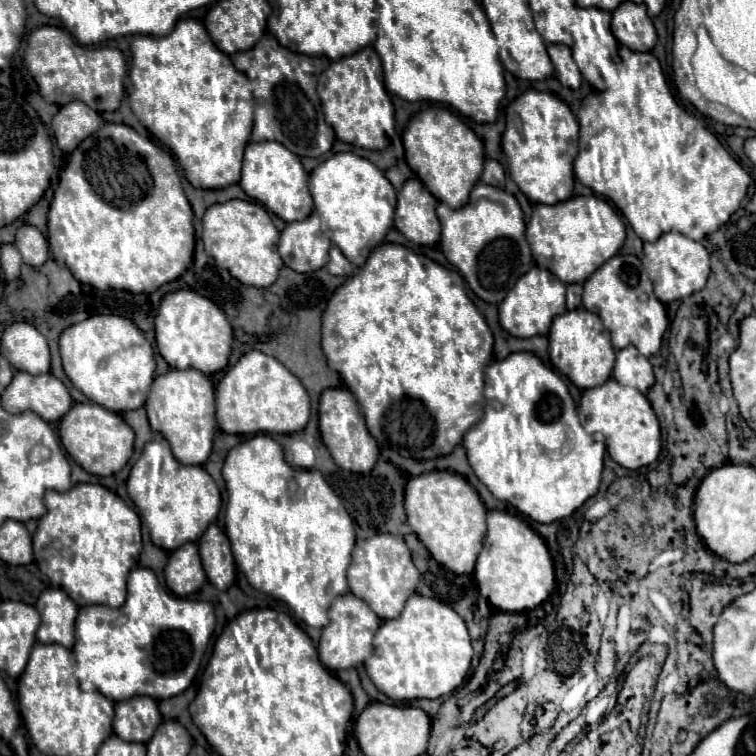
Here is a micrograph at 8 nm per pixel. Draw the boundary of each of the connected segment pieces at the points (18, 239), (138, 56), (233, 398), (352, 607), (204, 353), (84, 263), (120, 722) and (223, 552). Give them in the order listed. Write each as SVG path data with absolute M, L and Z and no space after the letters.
M21 226L15 234L15 246L29 266L41 266L49 258L49 246L45 236L35 226Z
M185 18L185 20L179 20L175 24L175 28L163 36L163 38L157 38L157 36L135 36L133 42L131 42L131 65L128 74L128 82L126 96L128 96L129 106L131 110L135 112L135 116L139 118L139 122L155 136L159 138L165 146L169 146L173 155L175 156L178 164L185 170L185 176L187 180L195 186L195 188L225 188L225 186L231 186L231 184L237 184L239 178L241 178L241 162L243 162L243 152L245 152L245 146L249 142L249 136L251 136L251 128L253 128L253 88L251 88L251 80L239 72L231 58L225 56L215 44L213 40L209 38L205 26L199 22L199 20L193 20L193 18Z
M251 350L217 384L217 422L229 434L293 434L309 422L309 394L279 360Z
M351 592L337 596L329 606L329 624L321 630L321 640L317 646L321 662L329 670L347 670L357 664L365 667L365 658L373 654L373 640L379 624L381 618L361 598L353 596Z
M177 290L161 300L155 316L157 348L171 368L197 368L205 374L223 370L233 346L233 328L225 312L193 290Z
M107 122L105 126L101 126L95 134L87 136L77 150L69 156L69 162L65 166L65 170L61 172L59 178L59 186L55 190L55 196L49 204L49 214L47 214L49 222L47 222L47 238L49 238L49 246L53 252L55 260L63 260L67 264L67 268L73 272L73 276L81 282L81 284L89 284L93 288L99 290L107 290L107 288L115 288L115 290L129 290L135 294L141 292L153 292L157 290L161 284L171 282L175 278L179 278L187 266L193 260L193 250L195 250L195 230L193 230L193 210L189 206L189 200L183 194L181 188L181 178L175 170L175 162L171 158L171 154L167 150L163 150L161 146L157 146L153 140L137 134L131 126L125 124L113 124Z
M133 696L115 704L113 730L127 742L149 742L161 722L157 700L149 696Z
M211 524L201 536L199 552L209 582L219 590L227 590L235 582L235 560L231 554L229 538L217 524Z

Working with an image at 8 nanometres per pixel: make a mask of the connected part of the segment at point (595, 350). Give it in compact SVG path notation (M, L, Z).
M577 308L557 316L549 330L549 356L553 366L557 366L577 388L595 388L609 380L615 364L615 348L609 334L603 334L605 326L601 318L585 308Z

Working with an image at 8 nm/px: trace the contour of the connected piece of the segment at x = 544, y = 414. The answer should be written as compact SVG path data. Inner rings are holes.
M513 352L505 360L495 360L487 366L485 412L483 418L465 432L463 446L467 450L469 466L489 492L541 524L571 516L585 500L593 498L601 486L605 436L587 434L581 428L567 386L533 352Z

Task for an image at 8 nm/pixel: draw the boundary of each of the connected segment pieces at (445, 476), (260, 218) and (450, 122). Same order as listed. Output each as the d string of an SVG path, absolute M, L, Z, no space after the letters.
M433 470L413 476L405 488L405 512L413 532L441 566L455 574L473 572L487 532L487 508L463 476L449 470Z
M227 200L223 204L213 204L207 208L201 222L205 252L215 258L217 266L229 270L233 278L247 286L265 288L273 284L277 272L283 268L283 260L277 252L279 230L259 204L247 200Z
M431 106L411 118L407 130L403 132L403 146L409 168L419 176L429 192L451 208L461 208L461 204L465 204L469 198L471 188L479 180L485 162L483 142L479 136L449 108Z

